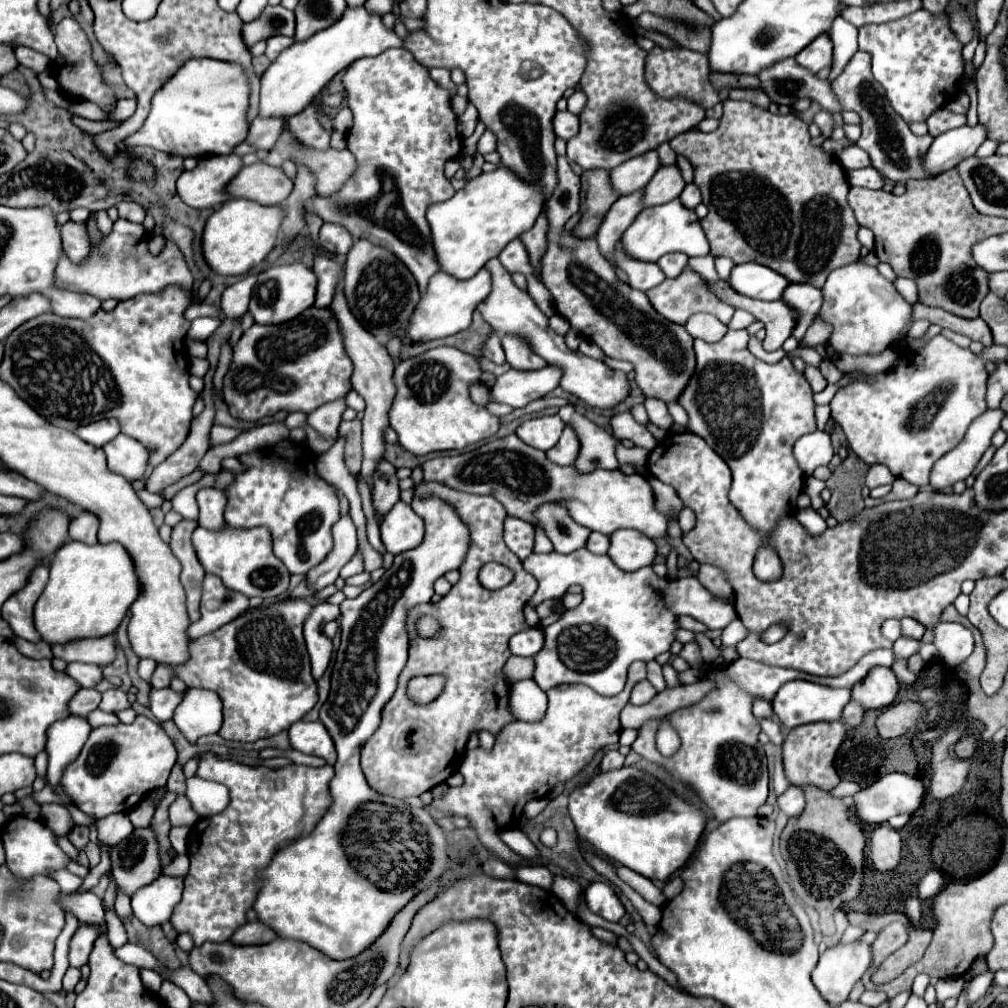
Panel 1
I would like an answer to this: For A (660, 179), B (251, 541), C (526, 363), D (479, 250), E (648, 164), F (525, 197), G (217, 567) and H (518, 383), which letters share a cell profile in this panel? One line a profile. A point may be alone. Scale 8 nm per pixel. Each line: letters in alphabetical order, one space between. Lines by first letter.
A
B G
C
D F
E
H

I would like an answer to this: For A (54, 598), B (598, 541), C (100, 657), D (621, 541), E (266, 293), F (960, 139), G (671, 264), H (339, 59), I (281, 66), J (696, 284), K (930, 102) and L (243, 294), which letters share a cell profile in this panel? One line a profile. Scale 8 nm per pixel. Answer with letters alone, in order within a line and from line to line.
A
B
C
D
E
F
G
H I
J
K
L

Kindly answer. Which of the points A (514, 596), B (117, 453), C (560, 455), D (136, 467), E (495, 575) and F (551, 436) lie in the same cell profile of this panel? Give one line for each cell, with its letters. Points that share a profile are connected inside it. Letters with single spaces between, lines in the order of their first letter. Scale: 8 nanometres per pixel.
A
B D
C
E
F

